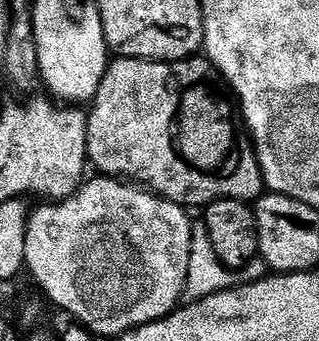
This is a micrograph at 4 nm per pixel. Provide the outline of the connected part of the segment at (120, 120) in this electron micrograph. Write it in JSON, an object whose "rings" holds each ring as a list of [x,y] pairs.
{"rings":[[[204,55],[187,57],[184,61],[144,61],[134,57],[110,60],[91,108],[87,113],[88,160],[102,174],[140,183],[158,197],[166,197],[182,207],[204,207],[219,199],[253,203],[266,192],[253,138],[239,116],[225,78]]]}

